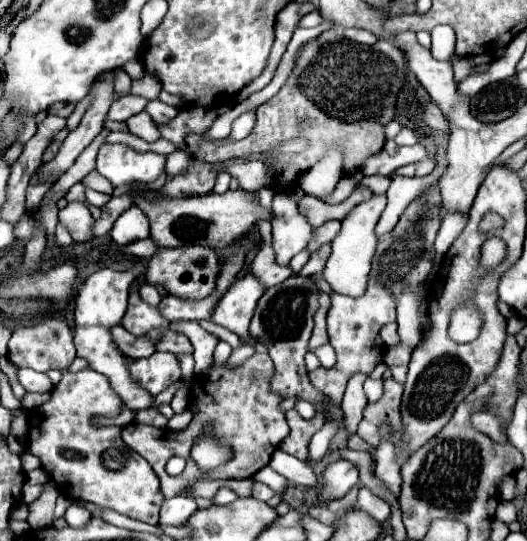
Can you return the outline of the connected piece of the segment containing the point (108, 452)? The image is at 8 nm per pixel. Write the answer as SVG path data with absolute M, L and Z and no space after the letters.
M64 370L50 400L30 412L28 450L40 458L44 470L64 496L112 508L134 520L158 524L164 494L150 464L136 452L126 450L118 426L94 428L90 424L94 412L120 412L120 408L122 400L102 374L92 370L70 374Z

